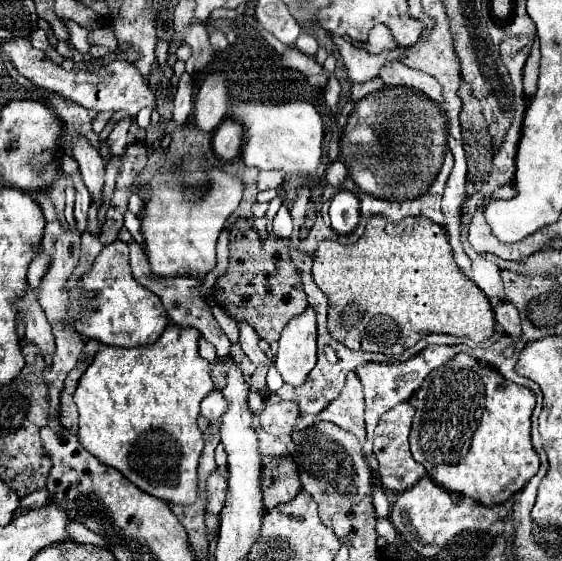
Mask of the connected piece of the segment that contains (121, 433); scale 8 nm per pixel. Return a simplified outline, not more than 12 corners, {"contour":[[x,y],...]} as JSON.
{"contour":[[196,329],[106,345],[78,441],[144,493],[198,499],[214,389]]}

